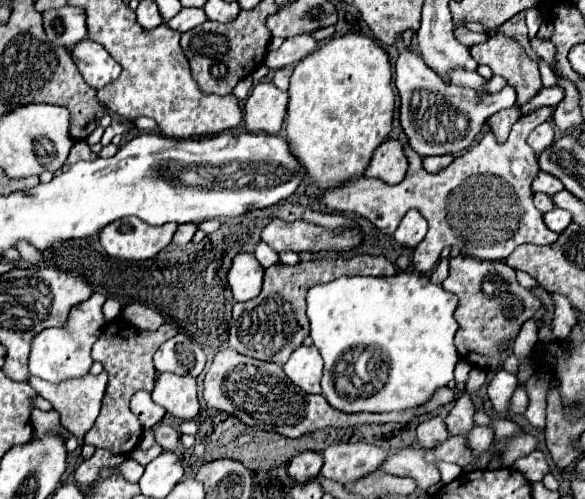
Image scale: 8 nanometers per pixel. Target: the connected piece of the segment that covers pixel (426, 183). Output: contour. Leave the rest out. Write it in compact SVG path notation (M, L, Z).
M540 107L530 115L522 115L512 125L510 137L504 143L498 143L496 135L486 131L474 147L470 145L466 153L434 175L424 169L422 157L410 145L404 145L410 167L402 183L388 185L378 179L354 179L342 189L322 193L322 203L330 211L354 213L368 219L382 233L394 233L398 219L406 211L418 209L429 225L426 237L413 254L412 263L418 273L430 273L440 261L444 247L458 247L462 255L480 261L502 261L508 259L518 245L554 243L558 233L544 225L542 213L534 207L534 191L530 185L540 167L536 165L534 151L526 143L534 127L548 121L552 111L554 107Z

